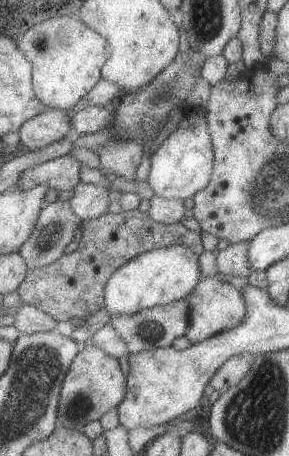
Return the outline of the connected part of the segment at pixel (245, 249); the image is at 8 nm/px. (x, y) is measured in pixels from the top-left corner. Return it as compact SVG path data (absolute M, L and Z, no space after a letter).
M246 240L242 243L230 243L218 256L218 265L221 274L229 276L244 276L249 279L255 272L250 257L252 242Z

